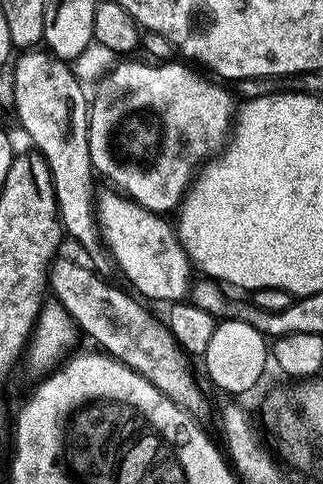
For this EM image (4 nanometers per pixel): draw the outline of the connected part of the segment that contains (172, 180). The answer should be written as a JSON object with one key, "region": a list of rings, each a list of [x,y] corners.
{"region":[[[132,60],[117,61],[95,87],[96,95],[91,95],[88,147],[92,169],[99,177],[101,174],[109,178],[123,197],[164,216],[169,213],[167,210],[175,211],[184,202],[201,167],[225,149],[234,126],[232,94],[224,87],[227,85],[205,76],[183,61],[164,62],[161,66],[128,61]]]}

